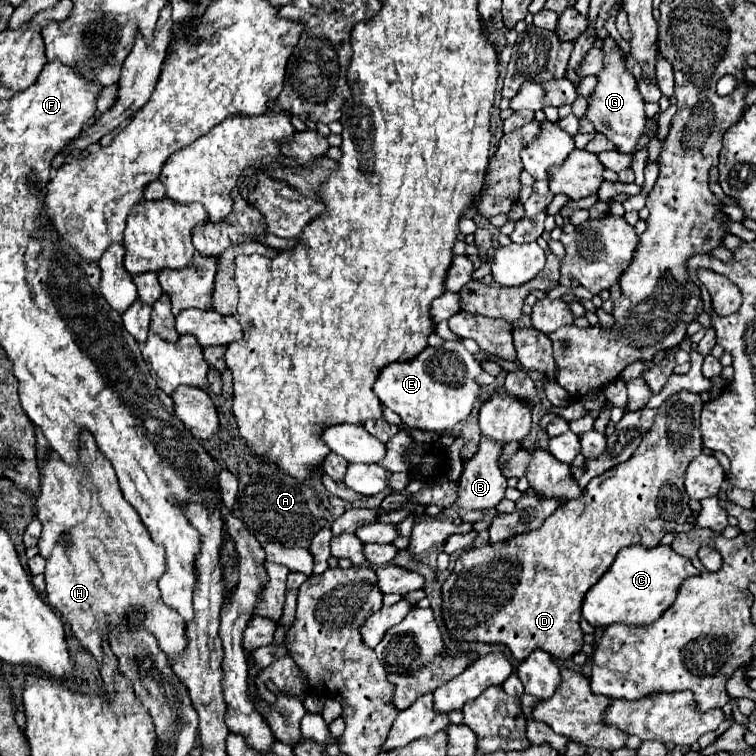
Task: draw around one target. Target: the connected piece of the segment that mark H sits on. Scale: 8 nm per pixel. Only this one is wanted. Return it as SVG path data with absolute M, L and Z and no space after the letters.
M82 429L76 465L64 463L54 451L48 451L44 455L42 487L36 499L36 517L42 523L42 537L38 541L38 549L40 555L46 559L44 579L46 579L48 603L64 617L64 621L70 623L76 639L94 655L98 663L102 663L100 635L108 633L106 623L110 621L112 625L118 625L130 613L138 613L138 617L146 615L140 621L140 625L158 639L160 649L170 659L182 655L182 651L186 649L184 621L182 617L178 617L178 613L174 613L174 609L170 609L162 601L156 587L158 577L164 573L164 551L160 545L156 545L150 539L138 513L122 497L116 473L110 461L106 461L106 457L98 453L94 437L88 429Z

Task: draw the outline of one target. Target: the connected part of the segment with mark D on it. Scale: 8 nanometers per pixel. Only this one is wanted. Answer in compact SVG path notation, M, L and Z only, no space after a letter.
M680 391L672 397L668 397L660 407L658 413L654 417L654 425L652 429L648 429L646 435L642 435L642 443L636 447L634 455L616 465L614 469L606 471L604 475L598 475L596 479L592 479L586 485L586 497L582 497L582 501L568 501L566 505L560 505L546 521L542 527L532 529L530 533L522 533L518 537L510 537L510 541L500 541L498 545L482 545L482 547L472 547L470 551L464 551L458 559L456 565L450 573L450 577L446 579L446 583L442 585L442 617L444 623L448 627L448 633L456 639L464 639L464 641L484 641L484 643L502 643L506 645L512 655L518 661L524 661L534 649L542 649L546 653L550 653L552 657L558 659L570 659L574 653L578 653L584 645L584 633L580 629L580 607L582 607L582 599L586 595L586 591L608 571L608 567L612 565L616 553L622 547L630 547L630 545L644 545L644 547L656 547L660 543L660 539L670 533L678 523L686 523L686 519L692 515L690 507L688 507L688 495L684 491L684 471L690 465L690 461L702 453L702 437L700 437L700 411L702 411L702 399L698 393L690 393L690 391Z

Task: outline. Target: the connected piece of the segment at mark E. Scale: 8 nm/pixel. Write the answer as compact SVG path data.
M444 341L440 347L426 347L414 361L386 365L374 383L374 393L392 409L410 429L422 431L444 431L452 429L456 423L464 421L474 401L478 401L480 387L474 379L482 373L480 363L464 349L458 341Z

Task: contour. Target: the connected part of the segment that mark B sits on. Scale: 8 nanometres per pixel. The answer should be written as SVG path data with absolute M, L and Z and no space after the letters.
M480 435L478 453L464 465L460 475L460 495L456 505L462 509L492 509L504 499L506 477L498 469L502 445L494 445L488 437Z

